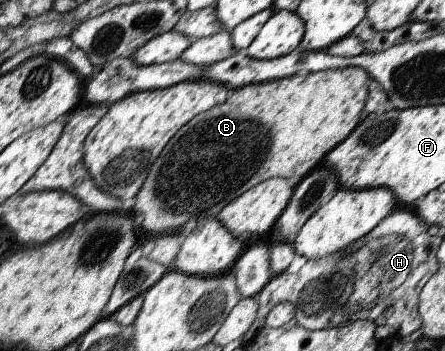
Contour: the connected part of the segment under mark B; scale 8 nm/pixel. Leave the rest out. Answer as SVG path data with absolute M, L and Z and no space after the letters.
M349 66L299 73L236 89L225 103L191 119L189 133L179 133L179 137L167 143L129 210L134 215L143 215L142 226L149 233L165 233L183 227L191 217L198 221L202 215L215 218L230 201L266 179L277 176L293 182L302 179L357 127L368 96L369 78L363 68Z

